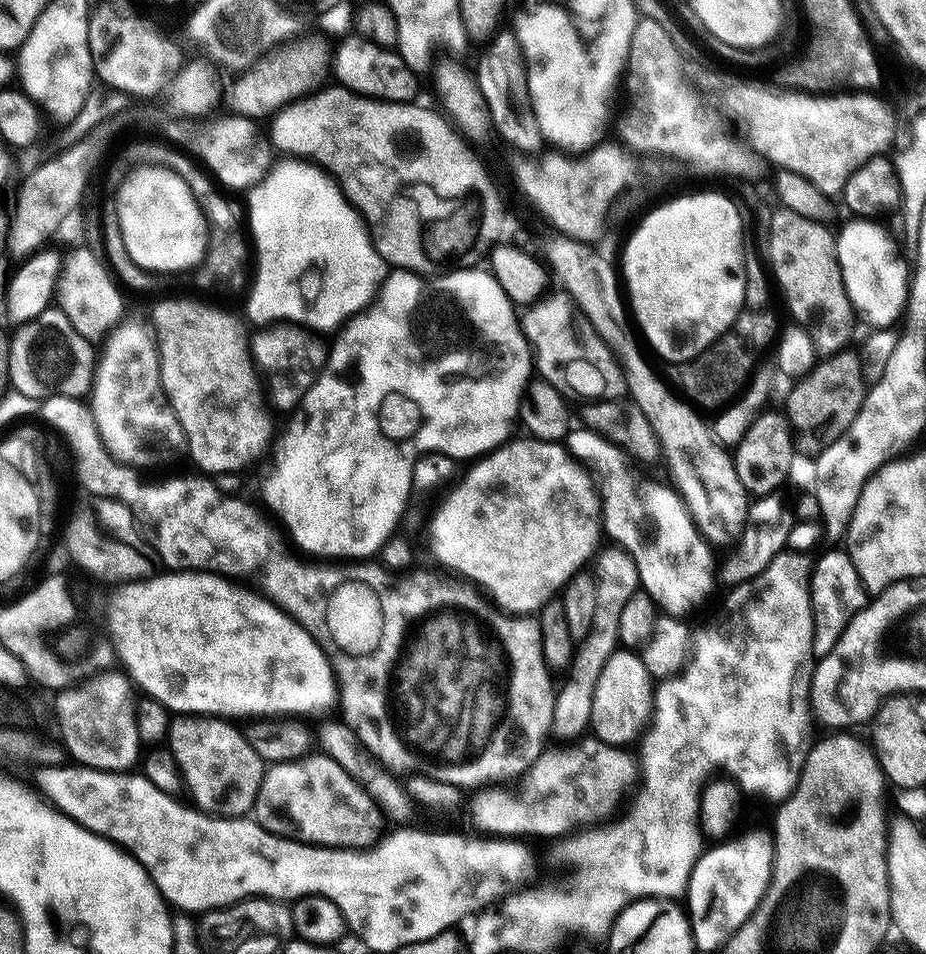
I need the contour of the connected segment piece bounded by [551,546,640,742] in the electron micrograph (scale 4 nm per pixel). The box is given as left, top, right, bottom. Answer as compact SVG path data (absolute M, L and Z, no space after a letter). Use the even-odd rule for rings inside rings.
M619 546L601 547L595 557L596 572L594 571L598 598L594 606L594 622L591 632L582 638L584 644L575 649L568 677L564 685L559 685L556 693L556 706L552 719L553 737L561 736L561 741L568 742L573 738L580 738L589 731L592 722L592 707L594 706L594 686L598 686L598 674L602 674L602 666L606 666L606 658L618 650L620 635L618 634L618 618L626 607L630 594L640 588L640 575L634 558L625 548ZM584 732L584 733L583 733Z

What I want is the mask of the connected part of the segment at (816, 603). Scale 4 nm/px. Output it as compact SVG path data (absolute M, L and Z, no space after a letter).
M847 551L824 552L815 557L812 565L812 582L810 585L812 598L812 621L814 622L814 638L812 639L813 657L819 658L830 654L834 646L838 646L838 638L842 638L842 630L850 626L854 614L863 610L870 596L863 582L858 578L858 570L848 557Z

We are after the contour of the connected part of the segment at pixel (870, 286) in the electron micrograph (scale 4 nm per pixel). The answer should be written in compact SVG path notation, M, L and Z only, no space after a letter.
M852 218L841 232L835 233L838 266L842 270L842 282L846 286L846 294L850 298L852 307L859 319L864 320L873 329L892 328L903 317L910 295L910 264L900 257L901 245L883 228L883 223L872 218Z

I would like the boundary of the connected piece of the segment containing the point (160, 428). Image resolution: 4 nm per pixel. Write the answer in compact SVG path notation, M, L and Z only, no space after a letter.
M128 320L116 325L102 341L96 372L92 376L90 407L104 449L130 468L160 468L185 459L186 434L168 405L160 381L160 355L155 335L147 323Z

